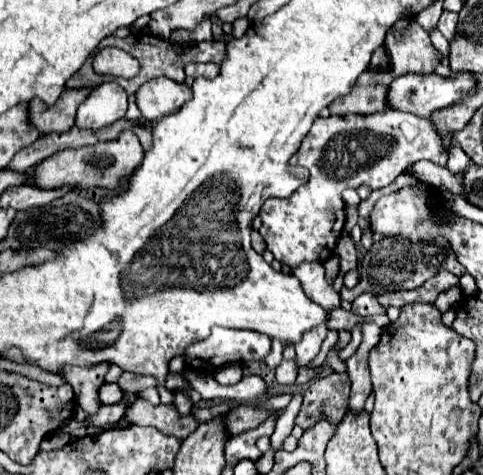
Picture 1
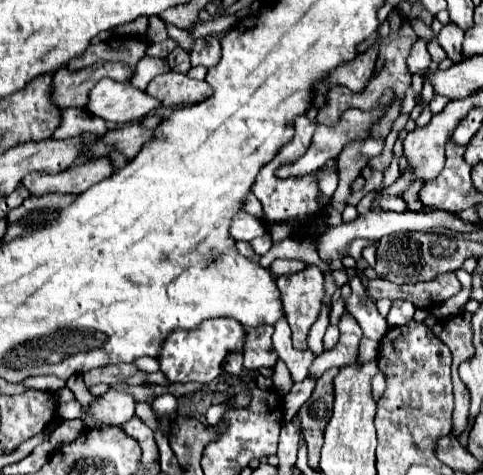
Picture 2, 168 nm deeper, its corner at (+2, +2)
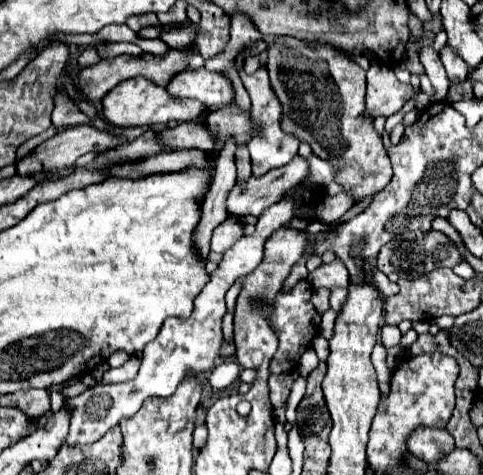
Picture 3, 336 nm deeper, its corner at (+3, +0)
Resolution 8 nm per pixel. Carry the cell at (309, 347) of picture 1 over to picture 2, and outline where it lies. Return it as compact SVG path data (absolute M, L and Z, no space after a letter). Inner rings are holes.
M308 265L304 271L290 277L278 277L282 291L282 303L286 307L286 321L292 329L294 349L304 351L308 331L320 313L320 299L324 293L324 275L316 265Z

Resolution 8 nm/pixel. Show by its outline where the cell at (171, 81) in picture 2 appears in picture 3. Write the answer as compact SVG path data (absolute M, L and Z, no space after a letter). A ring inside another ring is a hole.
M185 69L167 83L167 93L175 97L189 97L205 103L209 109L225 107L233 101L235 93L231 81L221 73L205 69Z

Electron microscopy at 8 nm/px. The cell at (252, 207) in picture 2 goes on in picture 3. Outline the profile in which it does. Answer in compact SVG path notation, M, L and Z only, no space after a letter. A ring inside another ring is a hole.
M241 147L241 151L237 151L237 181L245 183L249 177L251 177L249 151L245 147Z

